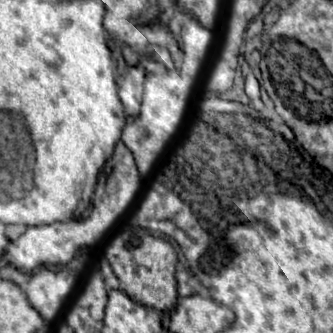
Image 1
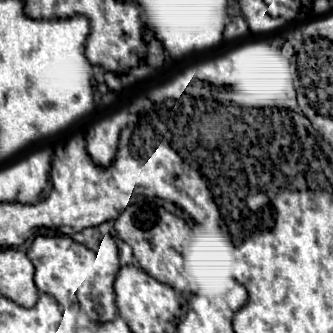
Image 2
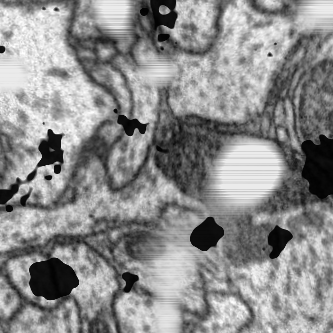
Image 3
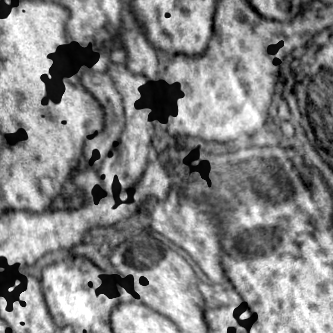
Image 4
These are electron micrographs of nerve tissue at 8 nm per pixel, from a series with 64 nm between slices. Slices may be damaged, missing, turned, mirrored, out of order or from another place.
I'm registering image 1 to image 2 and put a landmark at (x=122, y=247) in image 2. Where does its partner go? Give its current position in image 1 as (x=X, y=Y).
(x=109, y=276)

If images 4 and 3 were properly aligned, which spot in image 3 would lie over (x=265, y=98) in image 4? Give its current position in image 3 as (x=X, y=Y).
(x=261, y=97)

